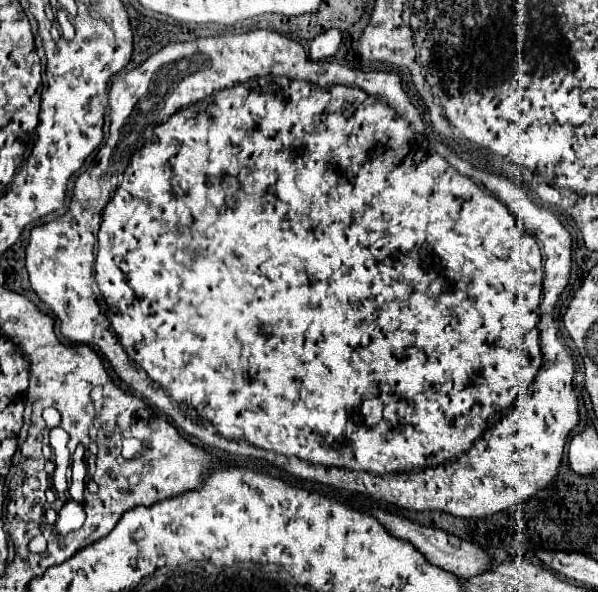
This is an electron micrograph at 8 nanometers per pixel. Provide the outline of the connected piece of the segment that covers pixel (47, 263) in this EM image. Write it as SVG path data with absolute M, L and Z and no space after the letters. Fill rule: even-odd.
M253 30L253 32L245 32L245 34L223 34L223 36L217 36L217 38L199 38L199 40L191 40L191 42L169 44L169 46L161 48L157 54L149 56L139 68L135 68L135 70L131 70L131 72L121 72L121 74L117 74L117 76L113 78L113 84L111 84L111 90L109 90L109 122L111 122L111 124L109 124L109 138L107 138L105 146L99 148L99 152L97 152L97 156L95 156L93 164L77 178L75 190L73 190L73 198L71 198L71 204L69 204L69 210L63 214L63 218L53 220L53 222L47 222L47 224L43 224L43 226L35 226L35 228L31 230L31 240L29 240L29 246L27 246L27 260L25 260L25 268L27 268L27 272L29 272L31 288L35 290L35 294L39 296L39 300L59 318L59 330L61 330L61 334L63 334L69 342L75 342L75 344L93 344L93 346L97 346L97 348L103 352L103 356L111 362L113 370L119 374L119 378L121 378L123 382L127 382L135 392L141 392L147 400L151 400L155 406L159 406L163 412L167 412L187 434L199 438L199 440L201 440L203 444L207 444L207 446L215 446L215 448L219 448L219 450L223 450L223 452L231 452L231 454L245 454L245 456L265 458L267 462L273 462L273 464L285 468L287 472L291 472L291 474L295 474L295 476L299 476L299 478L313 480L313 482L321 482L321 484L331 484L331 486L337 486L337 488L347 488L347 490L353 490L353 492L361 492L361 494L371 496L371 498L375 498L375 500L385 500L385 502L397 504L397 506L401 506L401 508L409 508L409 510L443 510L443 512L449 512L449 514L459 516L459 518L483 518L483 516L491 516L491 514L495 514L495 512L507 510L507 508L511 508L511 506L515 506L515 504L519 504L519 502L525 502L525 500L531 498L535 492L547 488L547 486L553 482L553 478L557 476L557 468L559 468L559 464L561 464L561 456L563 456L565 442L567 442L569 434L571 434L571 432L577 428L577 424L579 424L577 394L575 394L575 390L573 390L573 370L575 370L575 368L573 368L573 360L571 360L569 352L567 352L567 350L559 344L559 340L557 340L557 328L555 328L555 320L553 320L553 306L555 306L559 294L565 290L565 286L567 286L567 282L569 282L569 272L571 272L571 236L569 236L569 232L563 228L563 224L557 220L557 216L555 216L553 212L549 212L547 208L539 208L539 206L531 204L529 200L523 200L523 202L521 202L519 196L523 196L523 192L517 190L517 186L513 186L509 180L505 180L505 178L501 178L501 176L497 176L497 174L491 174L491 172L477 170L477 168L473 168L469 162L465 162L465 160L461 160L461 158L459 158L459 160L449 160L449 162L447 162L447 160L443 160L443 158L441 158L439 154L435 154L435 152L433 152L433 154L423 154L423 156L419 156L419 146L417 146L417 142L415 142L415 134L411 132L409 124L407 124L403 118L405 118L409 124L423 124L423 122L421 122L421 116L419 116L419 112L417 112L417 108L409 102L409 96L405 94L405 90L403 90L403 86L401 86L401 78L399 78L395 72L379 72L379 70L361 72L361 70L351 70L349 66L343 66L343 64L331 62L331 60L313 62L311 58L305 58L305 50L303 50L301 44L297 44L297 42L293 42L293 40L285 38L285 36L281 36L279 32L273 32L273 30ZM363 90L369 92L369 94L373 94L373 96L383 98L399 116L397 116L387 104L381 104L377 98L365 94ZM227 178L237 178L237 186L239 186L241 190L243 190L243 186L247 186L249 190L253 190L247 202L239 202L239 204L235 202L233 206L227 204L227 202L229 202L229 190L233 188L233 186L229 186ZM271 190L275 192L277 202L275 202L273 208L265 208L263 200L265 200L267 194L271 196ZM509 212L513 212L515 216L519 216L519 218L523 220L525 230L527 230L531 236L523 230L523 226L517 224L515 216L509 214ZM97 232L99 232L99 252L97 252L97 260L95 260L93 250L95 250L95 244L97 244ZM95 276L97 276L97 284L99 284L99 290L101 290L103 312L105 312L109 318L101 312L101 306L99 306L99 302L97 302L97 296L95 296ZM129 358L135 360L137 366L143 368L151 380L145 376L145 372L141 374L141 370L139 370ZM153 380L155 380L163 390L169 392L169 396L171 396L171 400L175 400L175 404L181 404L181 410L183 410L185 414L189 414L189 416L195 418L195 420L199 418L201 422L213 424L221 436L213 434L213 428L209 428L209 426L205 426L205 424L197 424L195 420L189 420L189 418L183 416L179 410L175 410L175 406L173 406L169 400L163 398L165 392L163 392L161 388L157 388L157 384L153 384ZM523 390L527 390L525 398L523 398L519 404L513 406L517 394L523 392Z

